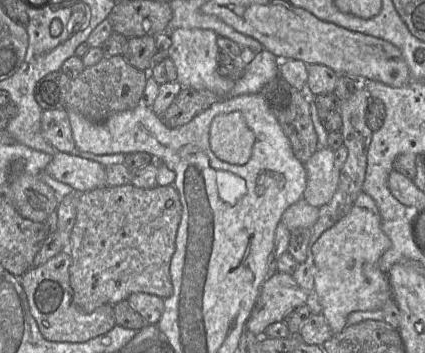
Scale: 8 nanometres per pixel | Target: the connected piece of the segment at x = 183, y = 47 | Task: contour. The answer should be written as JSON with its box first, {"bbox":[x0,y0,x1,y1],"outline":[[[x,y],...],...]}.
{"bbox":[168,28,235,98],"outline":[[[178,28],[170,33],[171,46],[168,50],[169,58],[177,69],[177,81],[182,88],[208,90],[220,98],[229,98],[229,93],[235,85],[234,80],[225,79],[218,73],[218,55],[220,49],[217,45],[218,35],[208,29],[183,29]]]}

